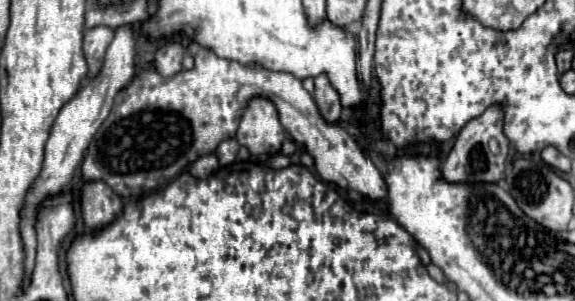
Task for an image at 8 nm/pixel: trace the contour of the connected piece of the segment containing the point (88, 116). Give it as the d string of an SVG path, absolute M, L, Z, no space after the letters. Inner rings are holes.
M121 25L115 29L115 39L113 43L107 47L105 53L105 61L103 67L99 71L99 75L95 79L91 79L85 87L79 89L79 93L59 111L49 141L45 145L45 161L43 161L43 169L41 175L37 177L37 181L31 185L29 193L27 193L27 201L25 201L25 211L23 211L23 221L21 221L21 235L23 235L23 243L25 243L25 251L27 251L27 263L25 263L25 271L27 271L27 281L29 281L29 273L33 269L33 261L35 261L35 245L37 245L37 237L35 237L35 213L39 203L49 197L49 195L57 195L61 191L65 191L73 179L73 173L77 169L77 165L83 159L83 153L91 141L91 137L95 135L95 131L101 127L101 123L107 119L111 107L113 107L113 99L115 95L129 85L129 81L135 75L135 53L137 53L137 43L135 43L135 33L131 25Z

